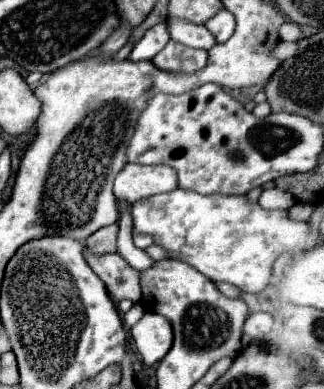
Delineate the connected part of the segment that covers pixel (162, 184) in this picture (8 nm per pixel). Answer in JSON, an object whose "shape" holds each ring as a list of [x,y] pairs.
{"shape":[[[126,163],[124,169],[116,175],[114,181],[114,195],[122,197],[128,203],[138,199],[174,191],[178,187],[176,171],[170,165],[136,165]]]}

